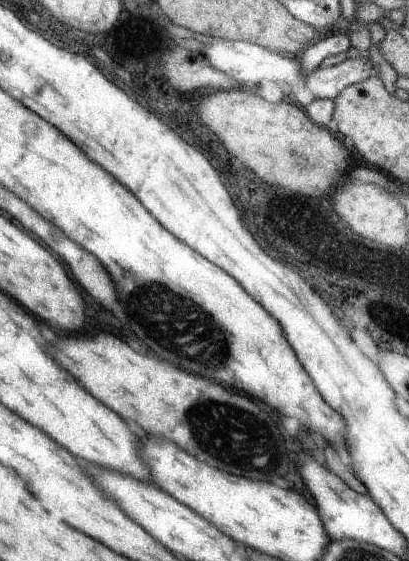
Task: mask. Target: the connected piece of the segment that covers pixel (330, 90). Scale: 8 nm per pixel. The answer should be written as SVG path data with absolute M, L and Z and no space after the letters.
M347 58L339 64L328 68L317 68L313 73L306 75L304 87L315 96L315 99L333 99L342 89L363 81L375 73L376 70L371 60L367 58Z

